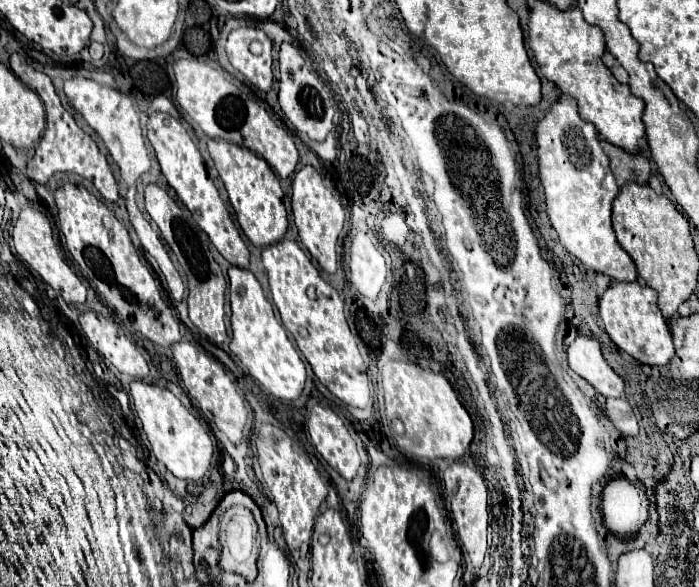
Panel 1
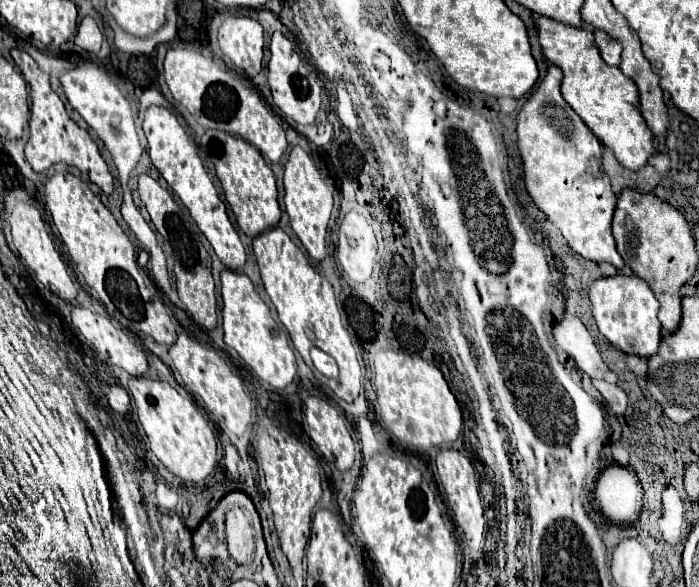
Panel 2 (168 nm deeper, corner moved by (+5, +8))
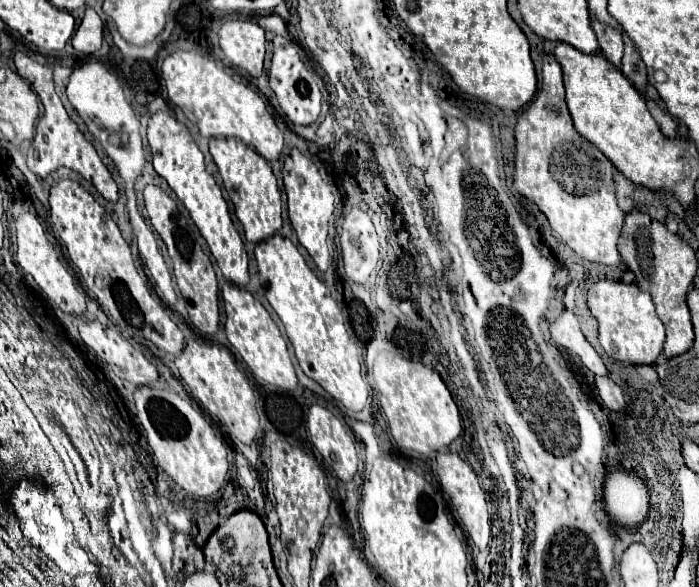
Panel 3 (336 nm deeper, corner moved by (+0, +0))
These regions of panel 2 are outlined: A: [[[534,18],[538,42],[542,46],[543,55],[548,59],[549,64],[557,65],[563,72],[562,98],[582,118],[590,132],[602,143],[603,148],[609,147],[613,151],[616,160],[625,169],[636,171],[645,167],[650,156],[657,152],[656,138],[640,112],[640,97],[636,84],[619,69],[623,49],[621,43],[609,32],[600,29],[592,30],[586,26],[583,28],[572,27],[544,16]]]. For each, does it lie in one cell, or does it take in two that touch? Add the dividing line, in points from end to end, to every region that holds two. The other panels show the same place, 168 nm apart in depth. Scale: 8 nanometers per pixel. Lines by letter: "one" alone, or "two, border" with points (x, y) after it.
A: two, border (593, 30), (593, 37), (601, 58), (608, 65), (618, 66)

